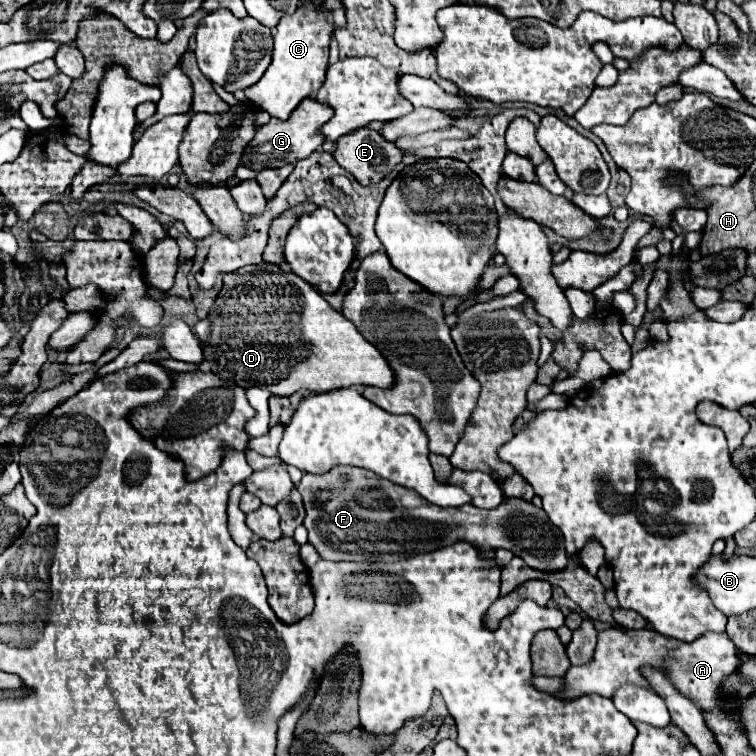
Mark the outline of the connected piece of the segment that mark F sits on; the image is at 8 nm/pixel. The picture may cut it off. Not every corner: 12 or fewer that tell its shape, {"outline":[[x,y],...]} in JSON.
{"outline":[[370,470],[304,474],[324,560],[398,562],[442,546],[566,568],[544,508],[440,508]]}

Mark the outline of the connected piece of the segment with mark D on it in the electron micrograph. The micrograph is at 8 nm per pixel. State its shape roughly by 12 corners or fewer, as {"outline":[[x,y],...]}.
{"outline":[[290,270],[224,274],[210,372],[274,396],[388,388],[356,326]]}

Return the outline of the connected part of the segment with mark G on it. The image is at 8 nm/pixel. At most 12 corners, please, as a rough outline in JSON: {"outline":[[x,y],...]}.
{"outline":[[302,100],[270,118],[240,162],[254,172],[302,160],[324,142],[332,110]]}

